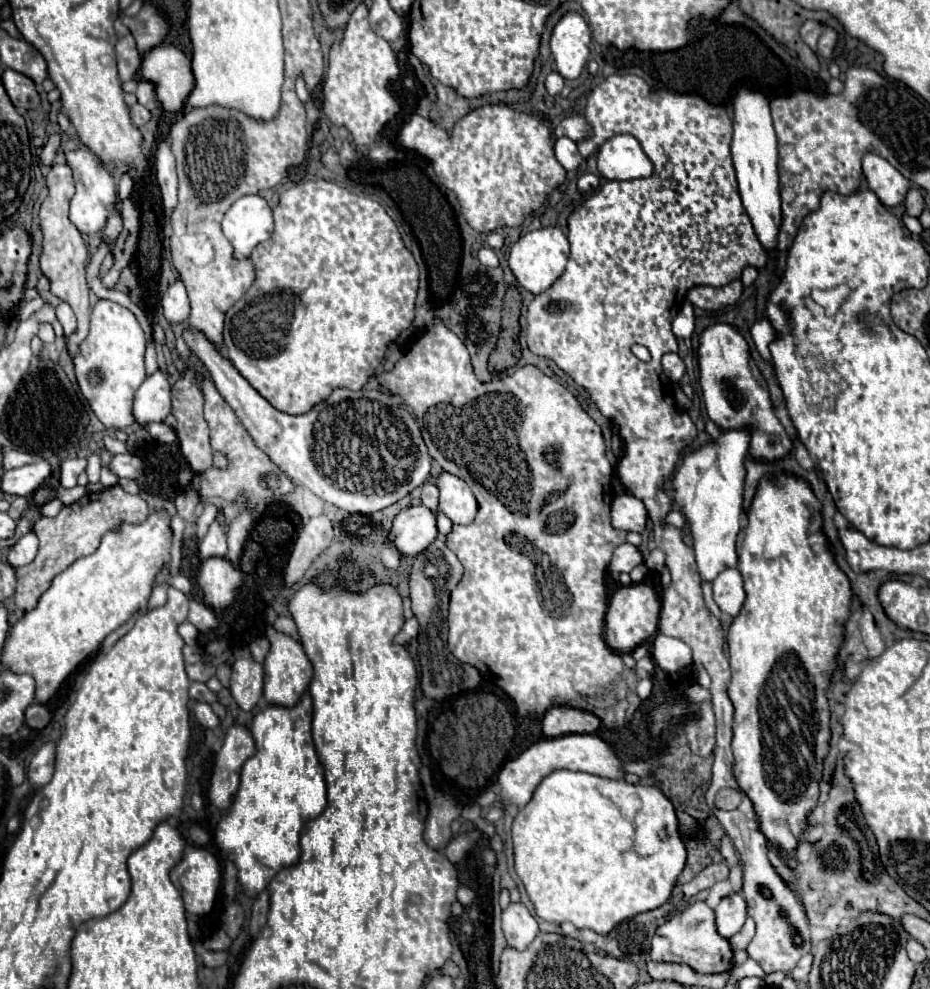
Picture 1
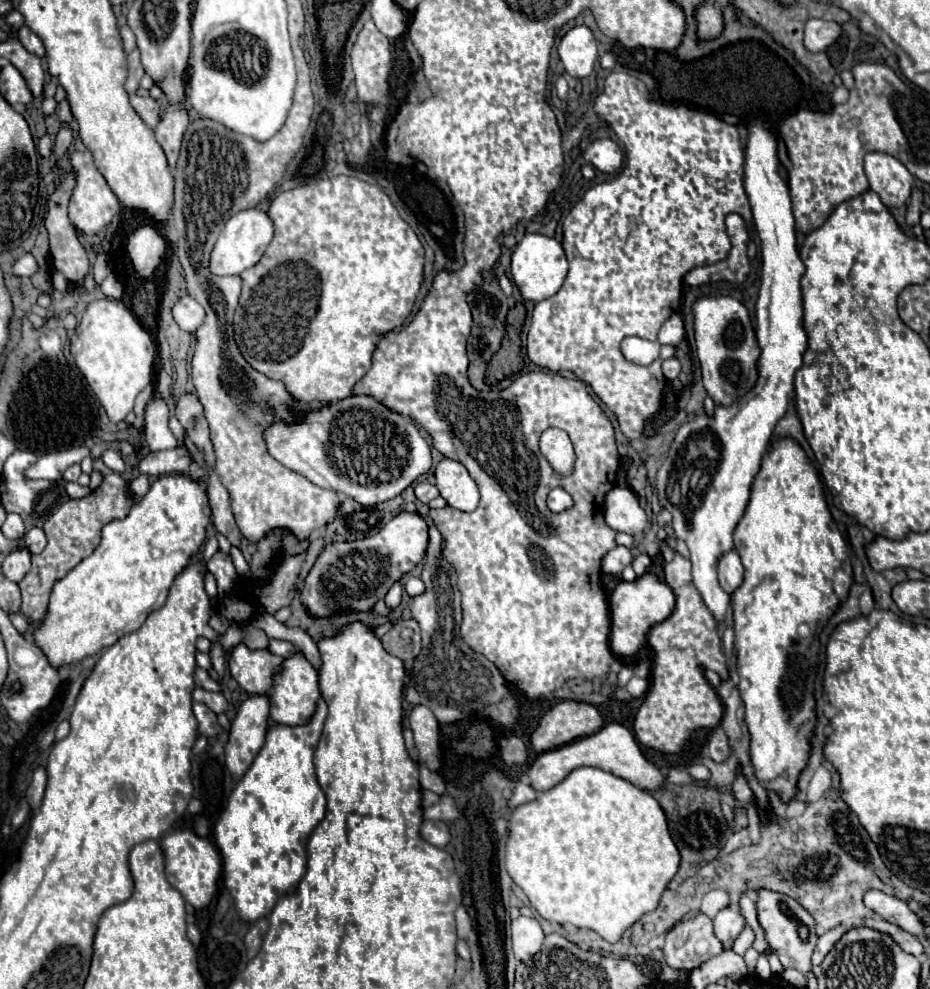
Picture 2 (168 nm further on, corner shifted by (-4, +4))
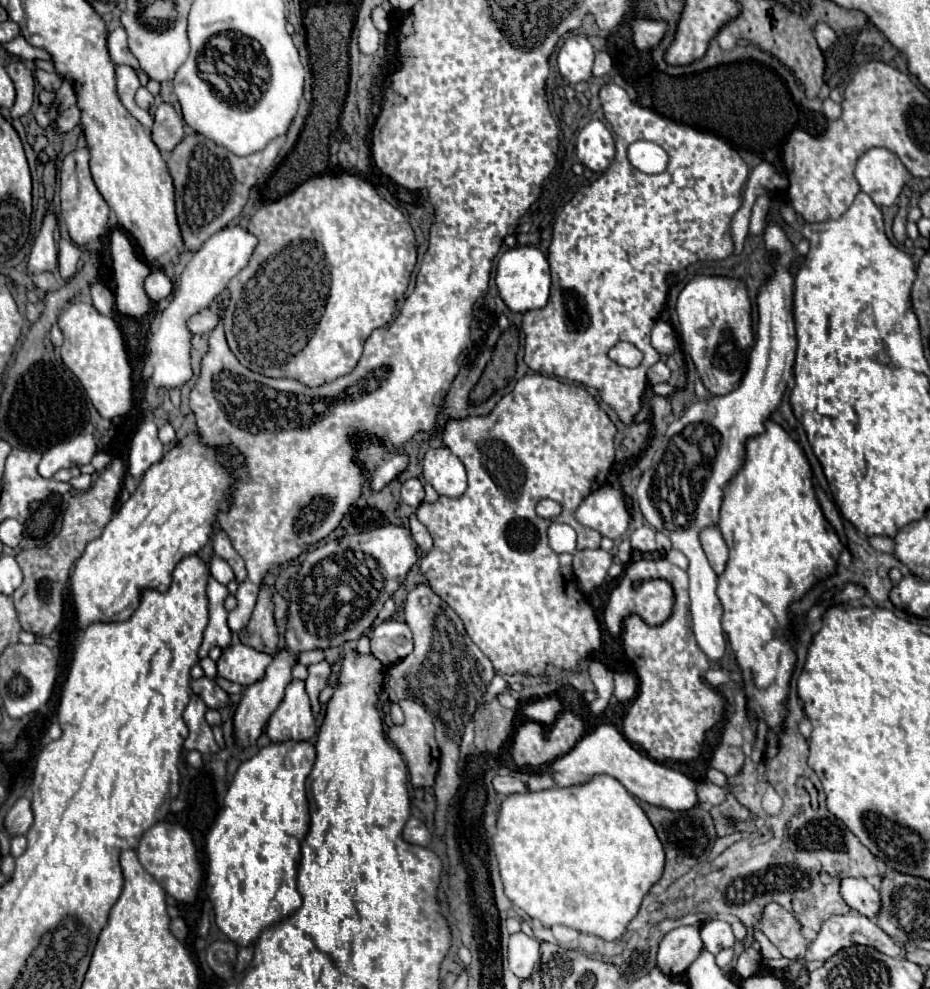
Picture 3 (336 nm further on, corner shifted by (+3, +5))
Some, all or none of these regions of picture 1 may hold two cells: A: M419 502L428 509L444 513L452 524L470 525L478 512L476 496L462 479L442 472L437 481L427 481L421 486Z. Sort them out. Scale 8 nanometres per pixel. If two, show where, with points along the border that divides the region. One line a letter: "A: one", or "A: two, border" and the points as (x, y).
A: two, border (436, 481), (438, 490), (437, 511)

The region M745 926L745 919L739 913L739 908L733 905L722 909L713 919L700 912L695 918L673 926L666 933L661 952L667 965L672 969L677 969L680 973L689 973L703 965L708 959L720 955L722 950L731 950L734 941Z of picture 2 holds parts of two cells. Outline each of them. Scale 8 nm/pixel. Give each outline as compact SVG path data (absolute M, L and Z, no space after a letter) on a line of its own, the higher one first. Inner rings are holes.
M733 905L722 909L712 919L714 936L722 944L723 950L731 950L746 923L742 914L739 913L739 908Z
M699 913L695 918L673 926L666 933L664 946L661 949L667 965L680 973L689 973L703 965L708 959L722 953L723 947L720 941L714 936L713 921L705 914Z

